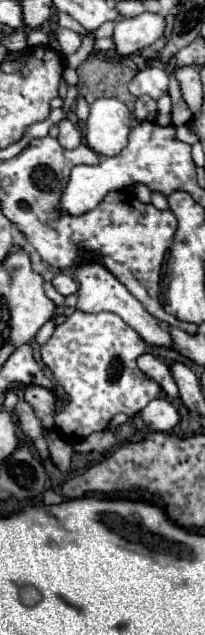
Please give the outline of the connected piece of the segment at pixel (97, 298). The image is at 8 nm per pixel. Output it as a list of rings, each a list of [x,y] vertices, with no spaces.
[[[83,263],[79,267],[75,267],[75,279],[79,283],[79,291],[77,291],[77,309],[85,311],[85,313],[101,313],[101,311],[111,311],[117,313],[129,327],[133,327],[139,337],[143,337],[149,345],[157,345],[157,347],[167,347],[171,349],[173,345],[173,337],[171,333],[127,291],[127,287],[123,283],[119,283],[103,265],[99,263]]]

